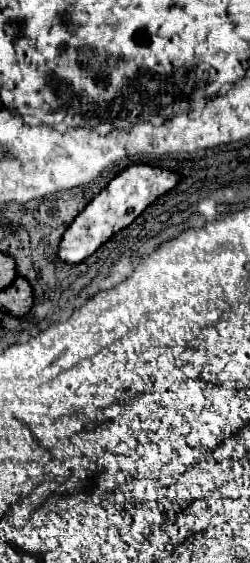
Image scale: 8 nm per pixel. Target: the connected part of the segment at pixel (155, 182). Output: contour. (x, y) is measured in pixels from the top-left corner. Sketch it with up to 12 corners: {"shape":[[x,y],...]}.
{"shape":[[134,164],[76,216],[60,260],[78,264],[178,186]]}

